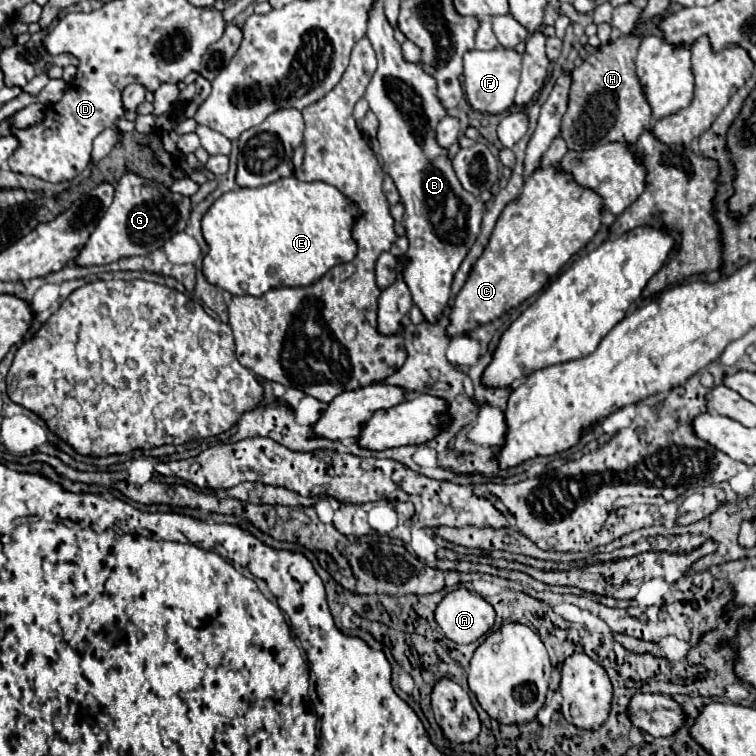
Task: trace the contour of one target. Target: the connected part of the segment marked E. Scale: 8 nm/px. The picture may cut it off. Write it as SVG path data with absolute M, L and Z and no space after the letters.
M285 177L285 179L279 179L275 183L269 183L269 185L263 185L263 187L255 187L255 189L249 189L249 187L235 187L233 191L227 191L223 193L209 209L207 213L203 215L201 219L201 233L203 233L203 239L209 247L207 255L203 257L203 275L205 279L223 289L223 291L229 291L231 295L251 295L251 297L261 297L265 295L269 289L275 289L275 287L305 287L305 285L311 285L315 281L319 281L333 265L339 265L339 263L347 263L355 257L357 253L357 245L351 237L351 227L353 227L353 221L355 217L359 215L359 209L349 203L343 193L339 189L335 189L333 185L329 183L323 183L323 181L313 181L313 183L305 183L305 181L299 181L297 177Z

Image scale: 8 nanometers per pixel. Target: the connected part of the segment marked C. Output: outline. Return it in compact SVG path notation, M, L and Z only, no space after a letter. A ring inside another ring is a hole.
M557 165L539 169L527 177L521 195L499 215L483 255L457 293L449 315L447 337L463 337L539 293L593 239L601 227L601 213L601 197L577 185Z

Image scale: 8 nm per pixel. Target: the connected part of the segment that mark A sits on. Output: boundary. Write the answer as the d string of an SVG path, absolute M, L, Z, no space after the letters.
M459 587L445 595L435 611L445 637L457 645L475 643L495 623L495 609L481 595Z

